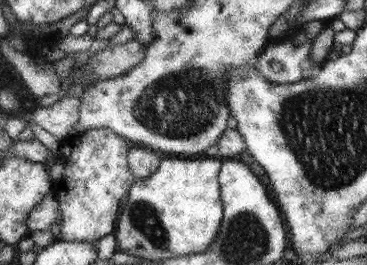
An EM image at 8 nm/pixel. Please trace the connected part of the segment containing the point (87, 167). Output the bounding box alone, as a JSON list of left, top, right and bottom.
[52,128,136,243]

